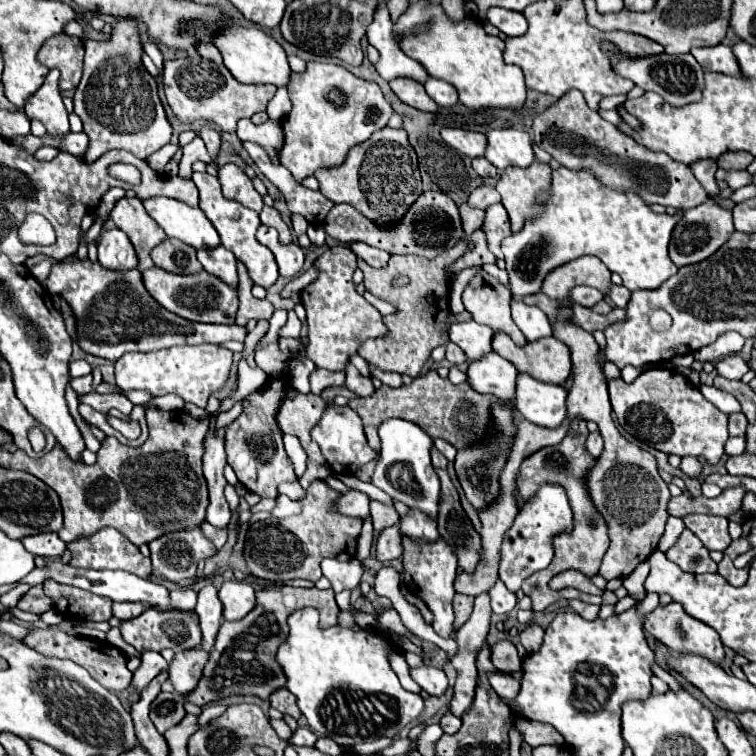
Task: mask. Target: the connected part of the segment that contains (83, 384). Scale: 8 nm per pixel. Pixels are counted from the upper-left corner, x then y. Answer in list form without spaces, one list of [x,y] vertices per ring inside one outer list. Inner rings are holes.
[[[92,375],[86,377],[78,377],[70,381],[70,387],[76,391],[76,395],[86,395],[92,391]]]

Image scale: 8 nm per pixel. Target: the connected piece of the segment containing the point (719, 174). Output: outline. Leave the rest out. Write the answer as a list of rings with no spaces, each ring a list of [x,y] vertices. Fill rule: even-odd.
[[[716,171],[716,179],[720,181],[720,179],[724,179],[732,189],[740,189],[740,187],[744,187],[744,185],[750,185],[752,183],[752,177],[750,177],[750,173],[748,171]]]

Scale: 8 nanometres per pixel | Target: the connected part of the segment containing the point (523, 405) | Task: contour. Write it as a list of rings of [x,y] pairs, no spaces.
[[[526,373],[516,377],[516,409],[524,419],[542,425],[558,427],[566,415],[568,391],[554,383],[542,383]]]

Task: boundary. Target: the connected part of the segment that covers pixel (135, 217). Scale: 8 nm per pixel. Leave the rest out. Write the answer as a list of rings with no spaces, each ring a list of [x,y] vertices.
[[[124,197],[116,201],[116,207],[112,209],[110,217],[114,219],[116,227],[132,239],[132,245],[136,247],[140,259],[140,271],[152,267],[154,263],[150,259],[150,251],[152,247],[162,243],[166,235],[164,231],[160,231],[160,225],[144,211],[142,201],[138,197]]]

